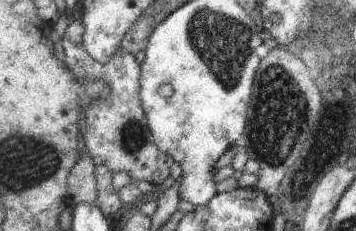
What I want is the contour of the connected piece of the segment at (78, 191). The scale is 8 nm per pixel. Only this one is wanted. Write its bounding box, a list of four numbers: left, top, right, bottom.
[68,147,96,206]

